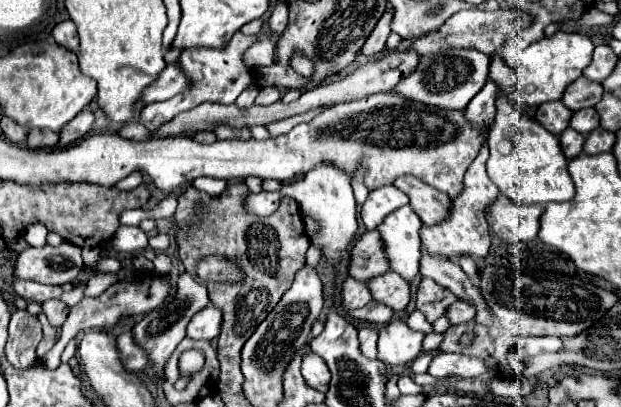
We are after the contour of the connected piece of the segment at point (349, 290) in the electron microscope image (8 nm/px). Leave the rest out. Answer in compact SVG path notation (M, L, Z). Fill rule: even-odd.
M347 279L341 285L341 299L343 299L343 309L353 311L353 309L359 309L359 307L367 305L371 301L371 295L369 295L369 289L363 281Z

